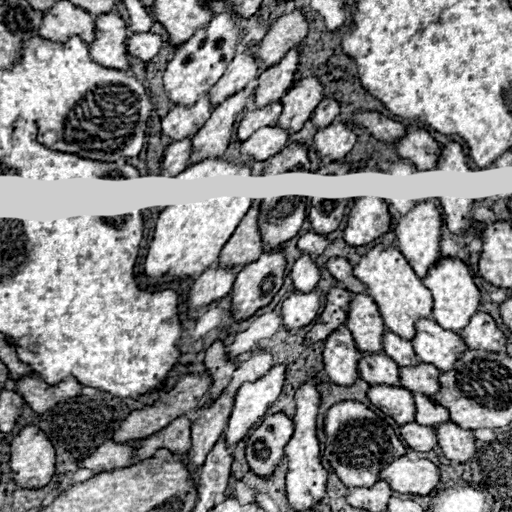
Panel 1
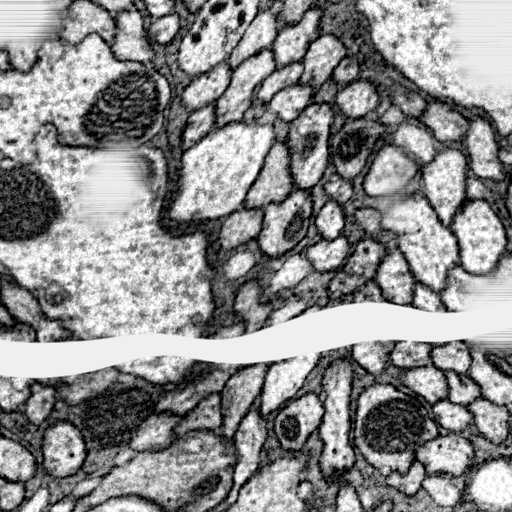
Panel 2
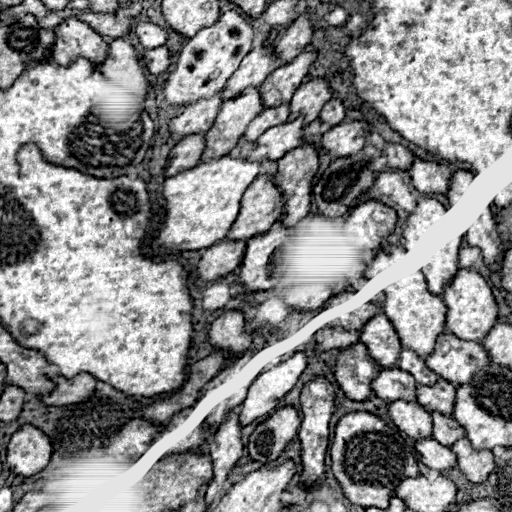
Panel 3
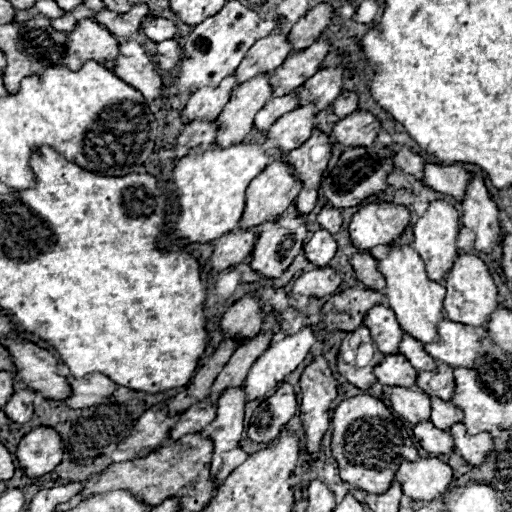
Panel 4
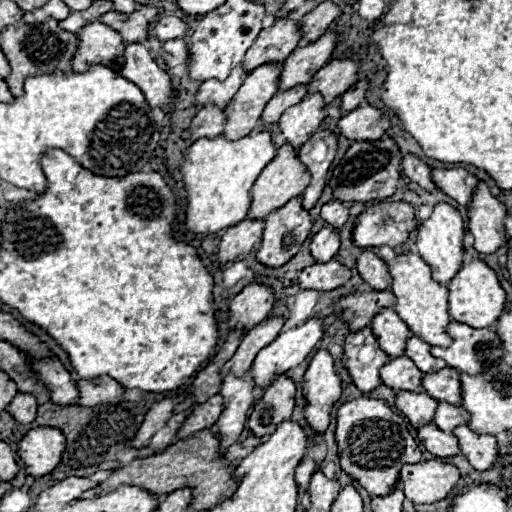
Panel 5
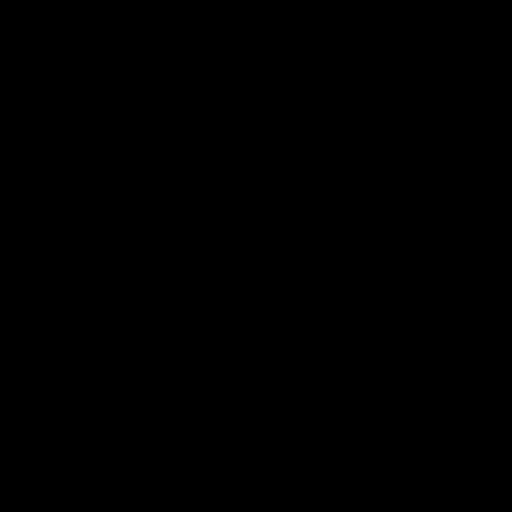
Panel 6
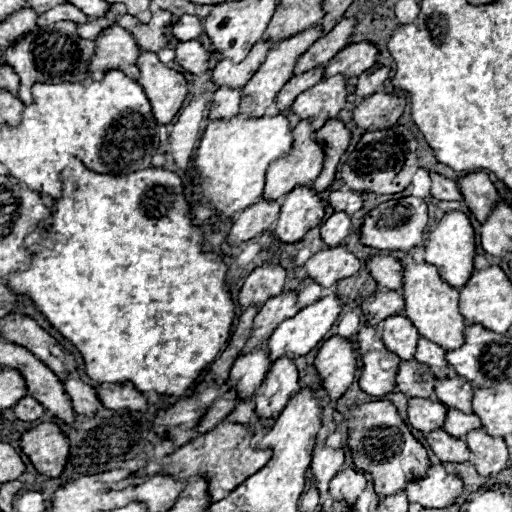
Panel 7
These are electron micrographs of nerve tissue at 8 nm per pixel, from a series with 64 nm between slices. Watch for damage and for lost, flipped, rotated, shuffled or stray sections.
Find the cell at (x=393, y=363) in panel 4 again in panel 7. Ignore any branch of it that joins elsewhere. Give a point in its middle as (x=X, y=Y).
(x=414, y=380)

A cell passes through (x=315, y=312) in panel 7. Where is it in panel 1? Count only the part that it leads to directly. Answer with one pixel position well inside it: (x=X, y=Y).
(x=254, y=399)

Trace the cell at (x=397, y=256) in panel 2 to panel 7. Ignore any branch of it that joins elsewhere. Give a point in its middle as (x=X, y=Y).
(x=399, y=335)

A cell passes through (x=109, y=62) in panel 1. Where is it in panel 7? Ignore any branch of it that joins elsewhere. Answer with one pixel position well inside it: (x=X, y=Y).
(x=166, y=89)

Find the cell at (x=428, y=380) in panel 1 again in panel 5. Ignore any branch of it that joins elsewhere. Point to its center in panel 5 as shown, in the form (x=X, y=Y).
(x=446, y=386)

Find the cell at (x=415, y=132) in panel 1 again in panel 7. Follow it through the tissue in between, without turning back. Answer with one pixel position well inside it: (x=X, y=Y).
(x=480, y=194)

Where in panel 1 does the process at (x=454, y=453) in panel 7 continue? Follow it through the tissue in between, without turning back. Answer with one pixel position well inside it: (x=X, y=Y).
(x=424, y=439)

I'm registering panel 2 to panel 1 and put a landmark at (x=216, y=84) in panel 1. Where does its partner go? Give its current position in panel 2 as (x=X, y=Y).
(x=230, y=58)

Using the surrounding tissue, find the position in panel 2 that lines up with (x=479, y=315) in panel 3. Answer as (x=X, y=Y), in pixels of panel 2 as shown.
(x=495, y=249)

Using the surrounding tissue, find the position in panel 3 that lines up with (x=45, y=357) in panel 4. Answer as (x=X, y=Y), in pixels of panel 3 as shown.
(x=39, y=358)

